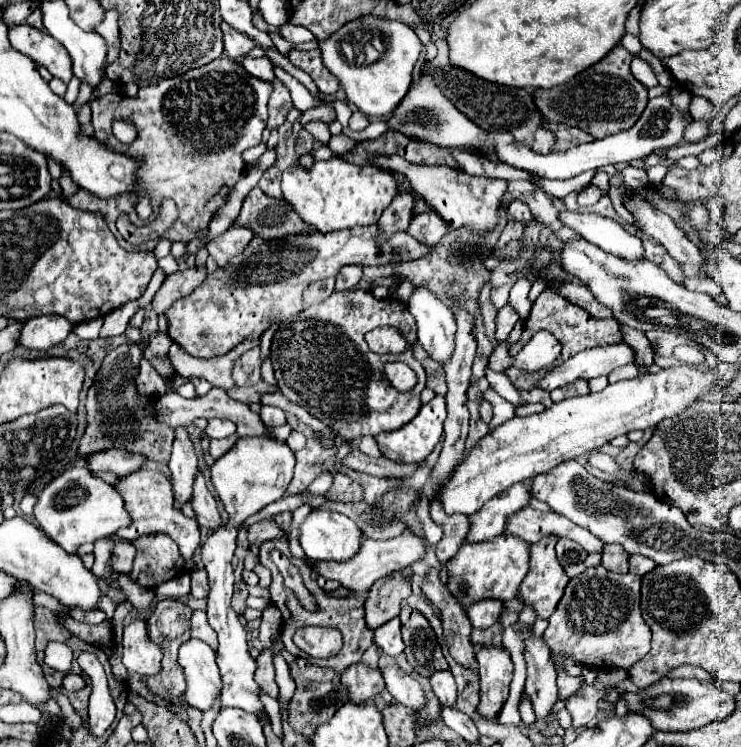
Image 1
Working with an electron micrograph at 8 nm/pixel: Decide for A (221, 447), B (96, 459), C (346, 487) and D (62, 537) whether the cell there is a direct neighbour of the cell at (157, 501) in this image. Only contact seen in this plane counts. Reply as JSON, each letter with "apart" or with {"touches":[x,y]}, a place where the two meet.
{"A":"apart","B":{"touches":[130,472]},"C":"apart","D":{"touches":[124,507]}}

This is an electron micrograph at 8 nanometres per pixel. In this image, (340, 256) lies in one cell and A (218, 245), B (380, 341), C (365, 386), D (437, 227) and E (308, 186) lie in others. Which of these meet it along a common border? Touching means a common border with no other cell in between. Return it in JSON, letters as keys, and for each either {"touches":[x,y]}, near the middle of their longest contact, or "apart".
{"A":{"touches":[237,253]},"B":"apart","C":{"touches":[291,315]},"D":{"touches":[416,240]},"E":{"touches":[344,229]}}

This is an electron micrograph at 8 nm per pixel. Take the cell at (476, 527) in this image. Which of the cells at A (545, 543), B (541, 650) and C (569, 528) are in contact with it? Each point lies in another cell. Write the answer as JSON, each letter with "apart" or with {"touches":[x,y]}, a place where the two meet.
{"A":"apart","B":"apart","C":{"touches":[510,514]}}

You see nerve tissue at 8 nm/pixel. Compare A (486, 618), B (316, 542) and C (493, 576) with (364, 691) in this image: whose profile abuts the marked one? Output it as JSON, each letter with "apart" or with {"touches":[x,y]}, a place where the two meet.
{"A":"apart","B":"apart","C":"apart"}

